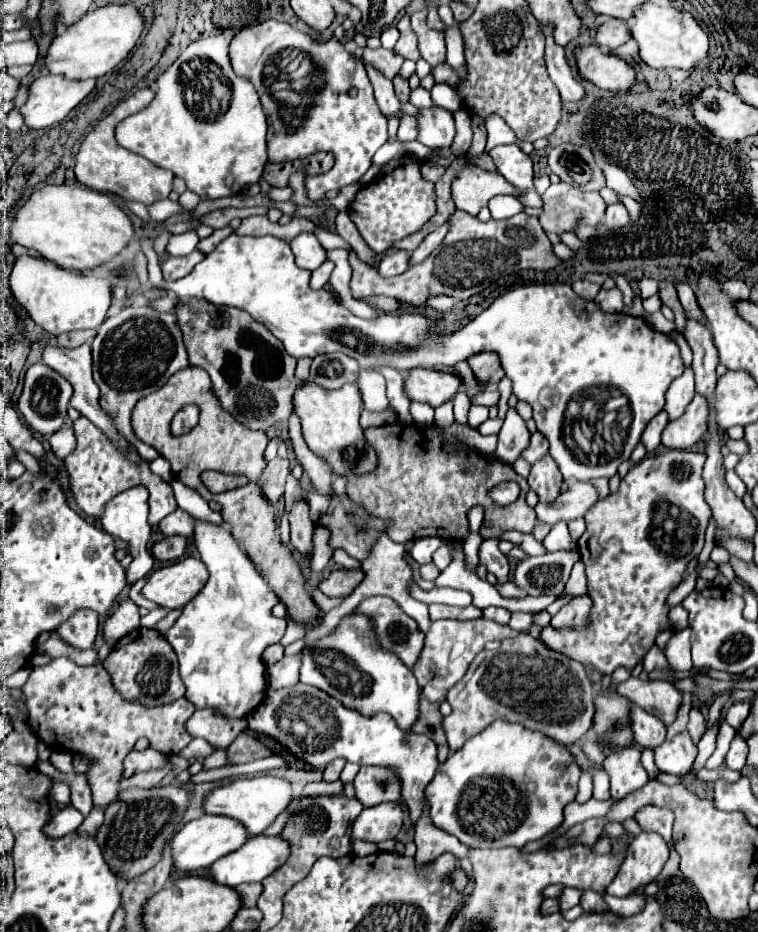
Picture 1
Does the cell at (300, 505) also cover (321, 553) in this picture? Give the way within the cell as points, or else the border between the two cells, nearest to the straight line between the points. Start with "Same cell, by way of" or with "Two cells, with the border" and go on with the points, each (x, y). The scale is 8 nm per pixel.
Two cells, with the border (308, 557), (309, 554), (312, 552), (312, 537), (316, 525)

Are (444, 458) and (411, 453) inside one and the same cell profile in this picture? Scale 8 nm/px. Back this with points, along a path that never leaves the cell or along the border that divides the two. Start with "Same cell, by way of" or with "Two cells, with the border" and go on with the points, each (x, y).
Same cell, by way of (427, 458)

